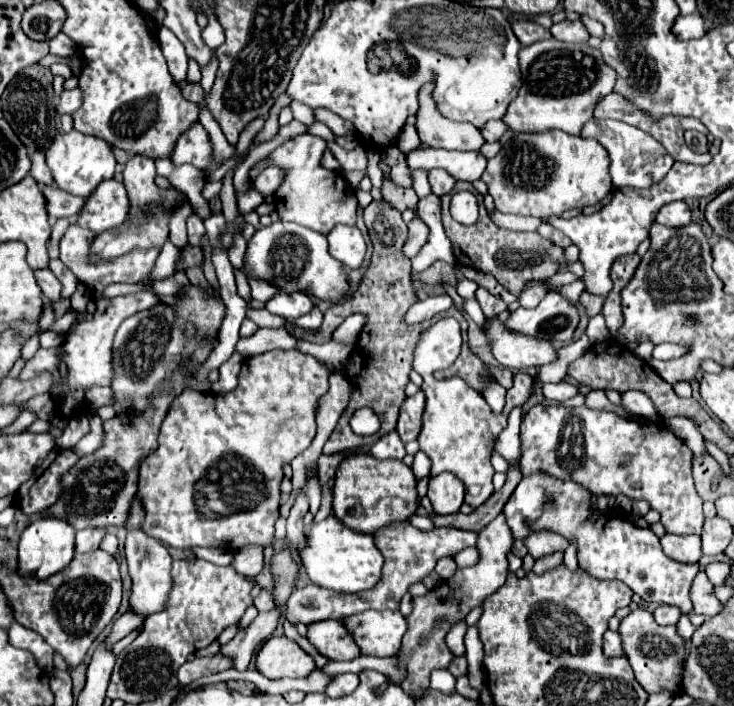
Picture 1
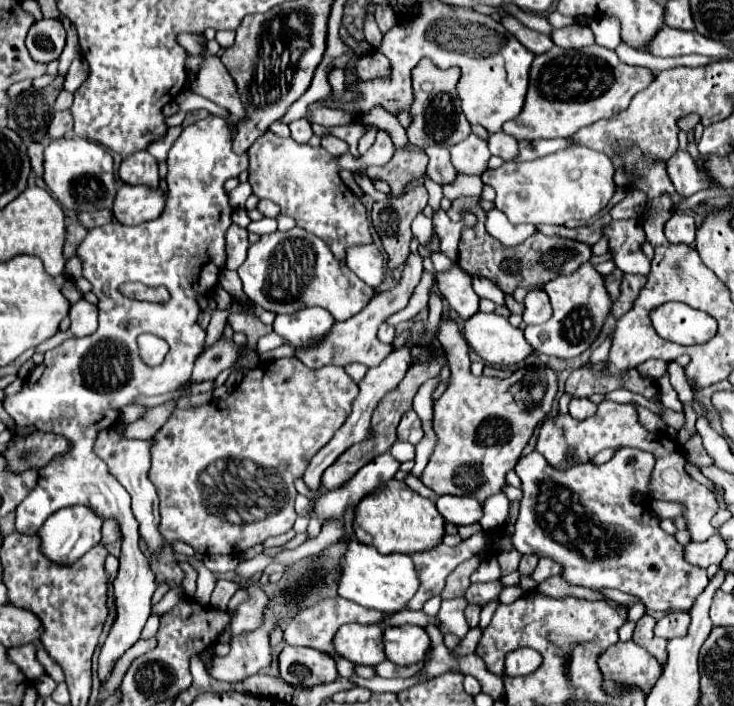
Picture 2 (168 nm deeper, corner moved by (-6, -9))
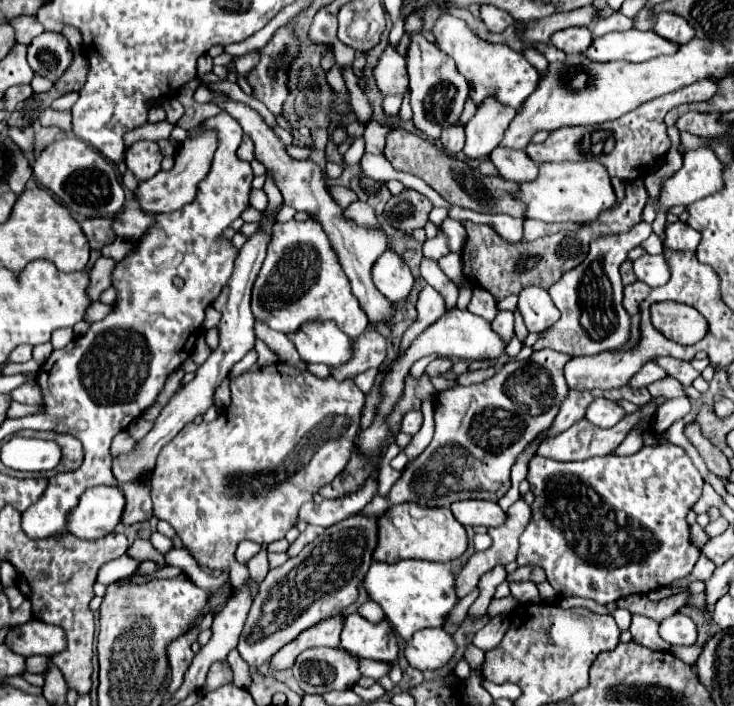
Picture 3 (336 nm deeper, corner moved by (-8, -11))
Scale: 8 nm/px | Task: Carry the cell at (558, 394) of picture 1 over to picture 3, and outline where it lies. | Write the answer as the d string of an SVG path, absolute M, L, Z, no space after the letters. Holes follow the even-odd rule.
M594 399L586 411L586 419L598 427L612 427L618 419L624 417L624 411L608 399Z

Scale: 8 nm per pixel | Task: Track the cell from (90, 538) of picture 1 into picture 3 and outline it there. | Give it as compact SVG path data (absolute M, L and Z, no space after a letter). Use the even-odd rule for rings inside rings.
M126 483L126 485L120 485L120 489L126 499L126 507L124 507L122 521L120 521L122 525L142 523L154 515L150 487L140 487L140 483Z

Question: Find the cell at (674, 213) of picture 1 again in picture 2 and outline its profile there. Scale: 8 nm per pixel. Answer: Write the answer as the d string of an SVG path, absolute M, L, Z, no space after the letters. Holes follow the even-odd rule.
M674 213L666 223L666 237L670 243L692 245L696 235L696 223L686 213Z

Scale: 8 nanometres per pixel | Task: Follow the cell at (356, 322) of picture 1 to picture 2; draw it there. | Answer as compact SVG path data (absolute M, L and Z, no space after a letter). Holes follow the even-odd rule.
M424 271L418 287L414 289L414 293L412 293L412 297L410 297L410 303L408 303L402 311L394 313L394 315L388 319L388 323L390 323L390 325L398 325L398 323L402 323L402 321L410 321L410 319L416 317L422 309L426 309L428 299L430 299L430 287L432 287L432 285L434 285L434 275L432 275L430 271Z

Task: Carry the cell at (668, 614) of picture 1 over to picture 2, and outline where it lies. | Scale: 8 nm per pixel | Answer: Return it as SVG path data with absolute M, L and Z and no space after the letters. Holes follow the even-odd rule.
M666 613L654 627L654 633L662 639L674 639L674 637L684 637L690 625L690 615L688 613Z

